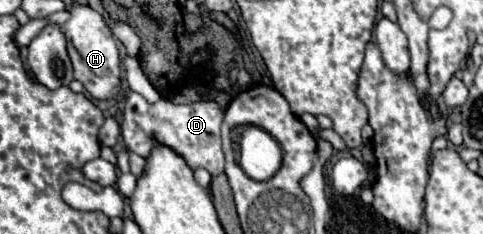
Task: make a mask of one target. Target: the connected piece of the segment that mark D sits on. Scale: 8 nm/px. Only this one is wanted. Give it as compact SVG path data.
M131 92L125 102L123 122L121 122L121 136L127 150L147 158L155 144L171 148L179 154L193 170L205 168L211 176L223 172L223 148L221 148L221 122L225 118L225 110L215 100L197 100L191 104L167 104L167 100L159 100L149 104L141 94Z

